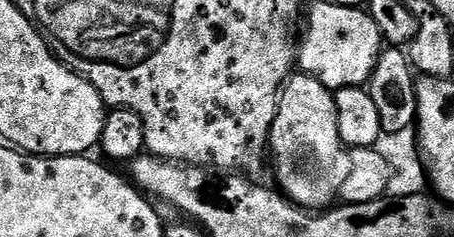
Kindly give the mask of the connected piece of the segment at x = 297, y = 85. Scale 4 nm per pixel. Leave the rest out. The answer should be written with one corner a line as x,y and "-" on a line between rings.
294,73
285,79
278,93
277,111
269,130
267,150
270,155
273,153
273,174
280,193
297,206
314,212
326,209
334,201
335,186
329,183
329,173
343,153
333,96
334,91
311,75

